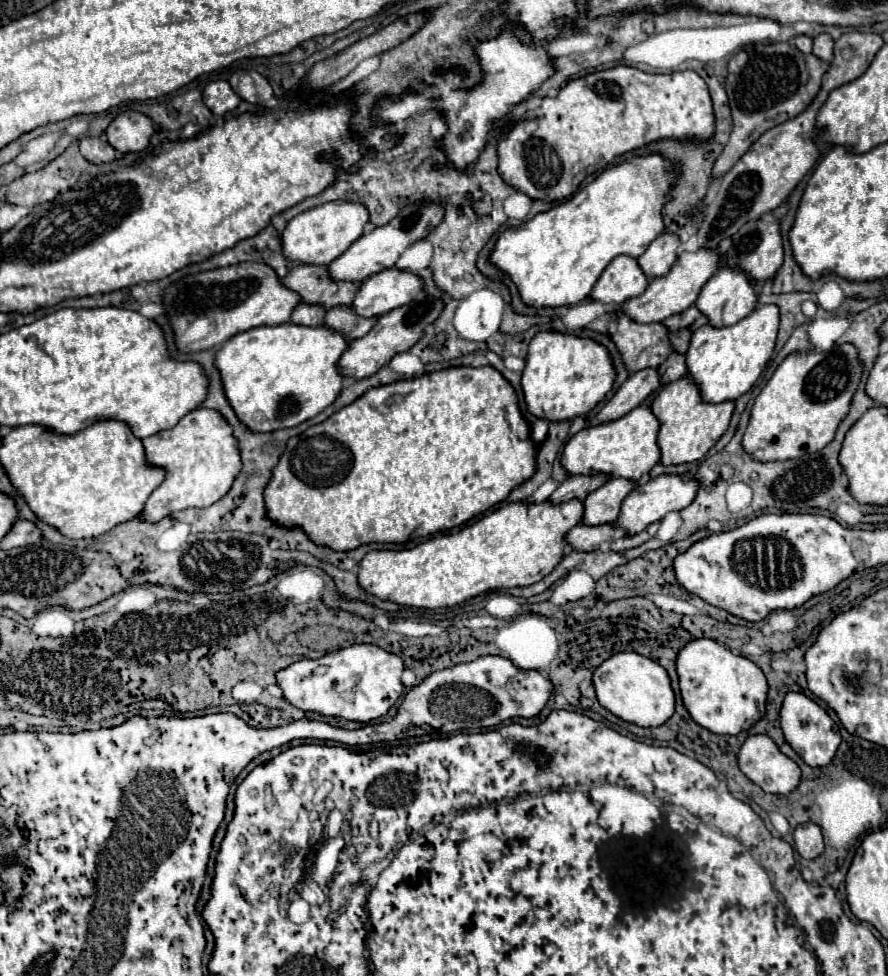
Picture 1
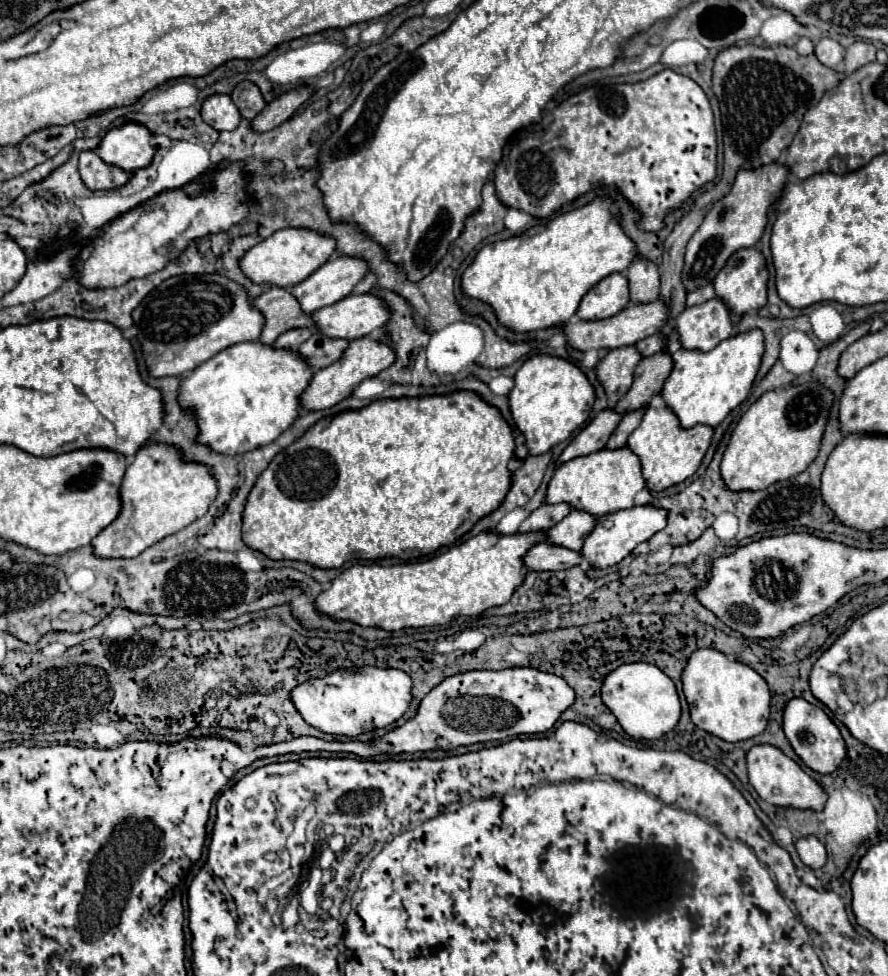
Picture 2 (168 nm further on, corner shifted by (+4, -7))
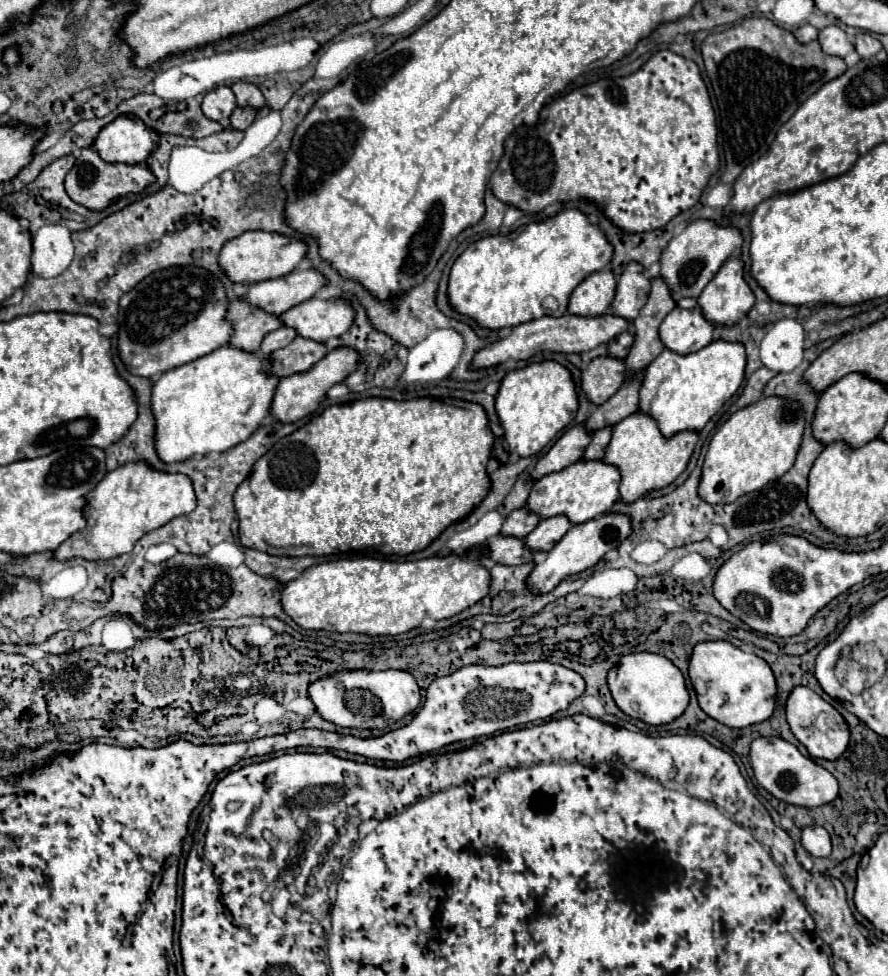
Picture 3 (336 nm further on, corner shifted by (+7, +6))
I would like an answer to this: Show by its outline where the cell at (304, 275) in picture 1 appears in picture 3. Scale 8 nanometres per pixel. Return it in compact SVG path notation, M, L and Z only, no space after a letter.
M237 297L235 301L229 303L227 319L233 323L233 329L235 329L229 345L245 349L245 351L259 351L263 337L269 331L283 327L283 323L277 315L267 313L259 307L253 307L251 303L247 303L241 297Z

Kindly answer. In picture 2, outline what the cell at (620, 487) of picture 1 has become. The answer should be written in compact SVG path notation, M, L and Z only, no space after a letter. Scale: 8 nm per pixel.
M572 510L562 522L558 522L554 528L550 528L546 532L548 542L554 546L564 546L568 550L578 552L582 548L582 542L586 538L586 534L590 534L590 530L594 528L596 520L580 510Z

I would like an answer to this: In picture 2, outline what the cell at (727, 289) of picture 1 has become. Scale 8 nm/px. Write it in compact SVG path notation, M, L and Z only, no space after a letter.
M720 298L686 308L676 320L676 332L684 350L708 352L734 330L732 314Z

